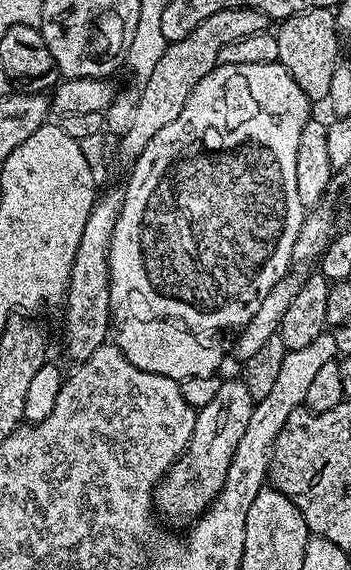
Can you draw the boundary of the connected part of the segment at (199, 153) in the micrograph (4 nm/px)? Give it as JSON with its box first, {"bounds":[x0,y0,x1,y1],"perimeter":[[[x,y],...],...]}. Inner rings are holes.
{"bounds":[109,62,313,381],"perimeter":[[[278,62],[274,64],[219,64],[212,72],[205,74],[205,78],[201,78],[201,82],[197,82],[197,86],[189,94],[189,102],[185,102],[185,110],[181,110],[181,114],[177,114],[177,118],[173,118],[173,122],[169,122],[169,126],[165,126],[165,130],[160,130],[157,134],[153,134],[153,142],[149,142],[149,146],[145,146],[145,150],[135,159],[135,163],[130,165],[129,172],[131,172],[131,177],[128,178],[127,184],[125,183],[123,188],[121,214],[113,226],[113,238],[109,246],[109,302],[111,303],[113,342],[123,351],[125,358],[129,358],[129,362],[133,362],[133,366],[137,366],[146,372],[161,374],[165,378],[173,378],[177,381],[184,380],[185,378],[216,375],[220,371],[218,369],[219,363],[223,360],[223,348],[221,345],[215,344],[215,339],[218,338],[219,332],[227,332],[230,328],[239,330],[246,326],[253,318],[253,314],[257,314],[265,294],[269,294],[269,290],[273,290],[273,286],[277,286],[277,282],[292,271],[293,246],[297,242],[299,231],[303,229],[303,218],[305,215],[305,209],[301,206],[301,198],[297,195],[299,139],[303,136],[307,121],[312,119],[313,112],[311,112],[311,108],[313,108],[312,101],[307,99],[307,96],[301,90],[301,86],[297,86],[297,82],[293,82],[293,78],[284,70],[283,65]]]}

